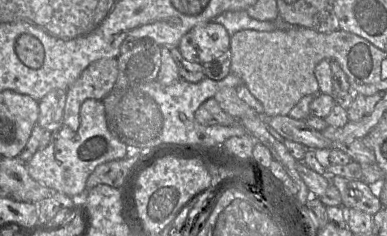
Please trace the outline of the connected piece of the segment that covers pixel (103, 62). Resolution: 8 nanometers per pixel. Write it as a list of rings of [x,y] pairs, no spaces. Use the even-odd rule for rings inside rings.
[[[103,58],[88,65],[67,89],[63,124],[77,130],[82,103],[87,99],[103,101],[112,92],[117,76],[117,58]]]

